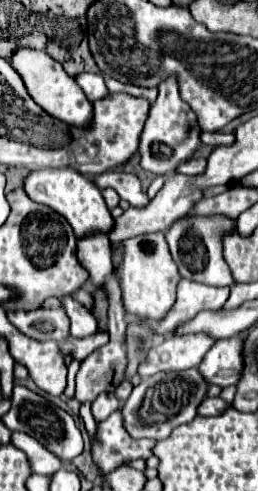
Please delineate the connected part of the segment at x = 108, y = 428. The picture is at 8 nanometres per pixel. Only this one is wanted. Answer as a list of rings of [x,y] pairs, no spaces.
[[[116,411],[112,417],[98,423],[98,433],[92,439],[92,453],[100,473],[110,473],[130,461],[147,460],[152,456],[152,445],[152,439],[132,439],[124,429],[121,411]]]

